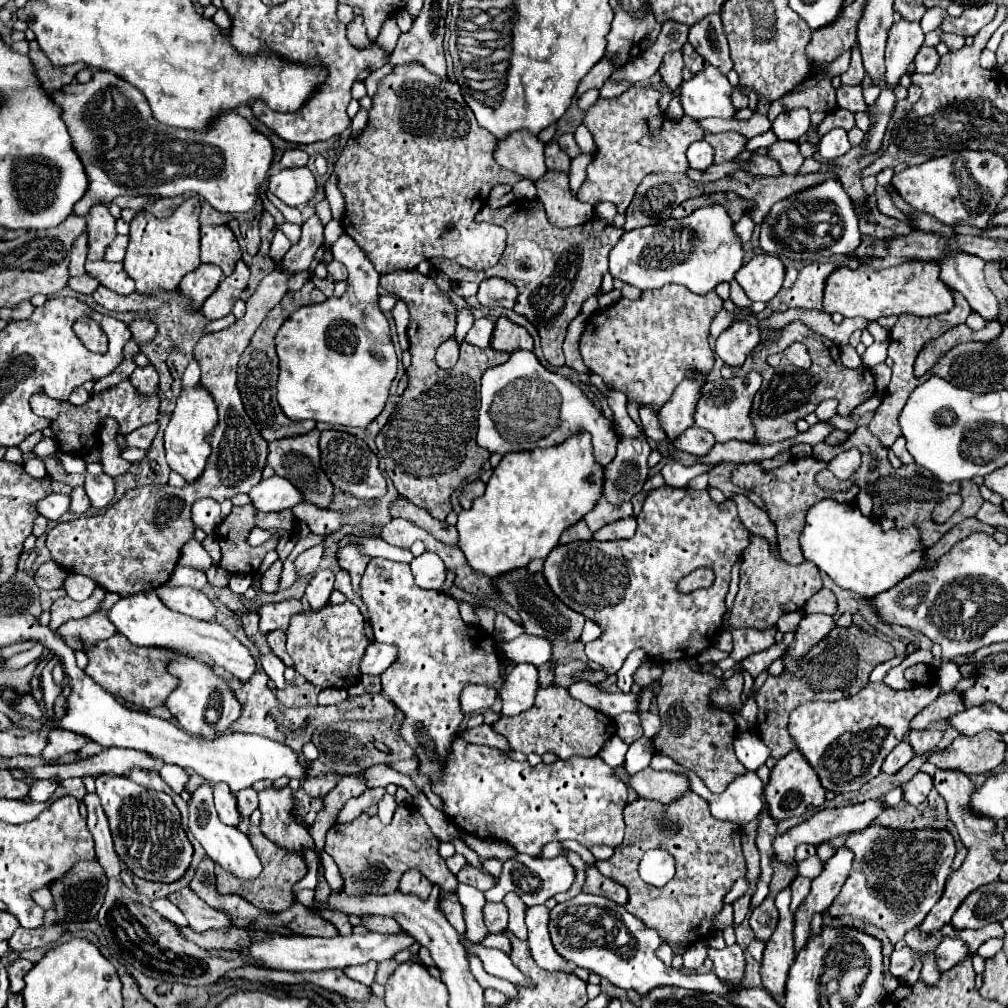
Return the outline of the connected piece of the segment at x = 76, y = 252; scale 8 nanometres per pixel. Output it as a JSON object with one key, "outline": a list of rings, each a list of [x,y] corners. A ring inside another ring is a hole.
{"outline":[[[84,233],[82,237],[78,237],[72,245],[72,255],[70,255],[70,277],[76,275],[84,275],[84,261],[86,261],[86,243],[88,243],[88,235]]]}

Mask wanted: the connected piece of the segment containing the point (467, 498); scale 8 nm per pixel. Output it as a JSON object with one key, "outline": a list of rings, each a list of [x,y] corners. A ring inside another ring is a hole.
{"outline":[[[476,479],[476,481],[468,483],[468,485],[462,489],[460,497],[458,497],[458,501],[460,501],[462,509],[468,509],[468,507],[470,507],[470,503],[472,503],[476,497],[480,497],[480,493],[484,493],[484,491],[486,491],[486,485],[484,485],[480,479]]]}

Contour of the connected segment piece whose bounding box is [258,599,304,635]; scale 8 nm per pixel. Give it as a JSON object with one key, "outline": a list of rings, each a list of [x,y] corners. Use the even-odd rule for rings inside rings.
{"outline":[[[296,599],[290,601],[282,601],[282,603],[268,603],[264,607],[260,607],[258,615],[260,615],[260,631],[266,635],[274,629],[288,629],[288,621],[292,615],[302,613],[302,603]]]}

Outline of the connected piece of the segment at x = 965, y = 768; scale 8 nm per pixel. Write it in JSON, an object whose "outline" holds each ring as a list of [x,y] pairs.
{"outline":[[[984,731],[978,733],[976,737],[956,737],[950,747],[944,751],[936,751],[930,755],[930,763],[934,763],[938,769],[956,769],[966,775],[978,775],[978,773],[990,773],[1004,761],[1006,745],[1000,739],[1000,733],[996,731]]]}

